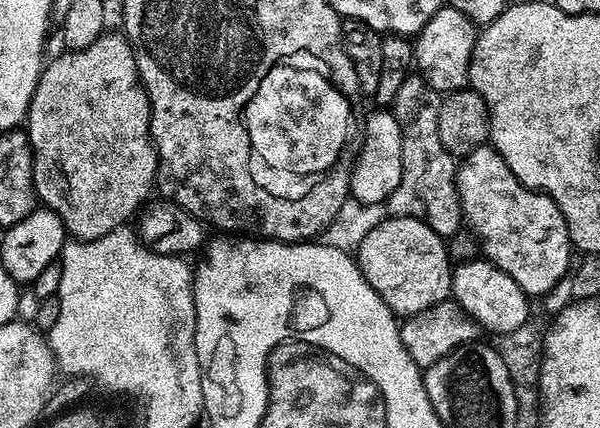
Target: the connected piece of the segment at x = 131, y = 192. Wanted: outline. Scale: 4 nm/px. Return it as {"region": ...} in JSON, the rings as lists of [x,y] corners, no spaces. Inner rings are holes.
{"region":[[[105,33],[101,37],[97,37],[97,41],[93,41],[93,45],[89,45],[89,49],[64,50],[62,54],[57,56],[52,63],[50,60],[39,75],[37,89],[33,93],[31,104],[27,110],[25,132],[33,153],[33,181],[38,202],[46,210],[57,213],[63,218],[63,225],[67,228],[67,234],[72,240],[86,241],[105,237],[105,233],[124,226],[130,220],[127,218],[146,201],[147,194],[155,187],[155,170],[159,164],[159,158],[155,156],[155,142],[151,139],[149,97],[143,87],[143,82],[139,80],[137,61],[133,57],[131,42],[128,41],[127,36],[122,33]]]}

